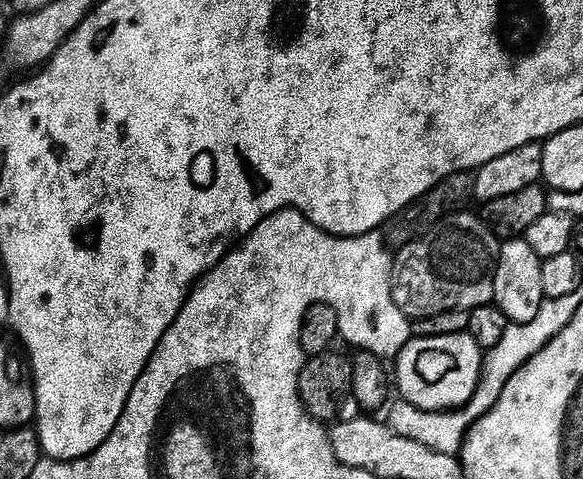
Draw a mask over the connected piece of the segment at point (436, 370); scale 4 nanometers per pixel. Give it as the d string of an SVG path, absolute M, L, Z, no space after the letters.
M461 331L461 333L441 333L438 337L417 337L414 336L406 345L403 347L403 351L395 359L395 365L397 365L397 377L395 373L395 389L399 394L400 400L411 403L415 407L419 407L423 411L428 413L448 413L455 409L462 409L470 399L475 395L475 391L481 385L481 374L483 372L483 350L479 343L472 338L468 331Z

